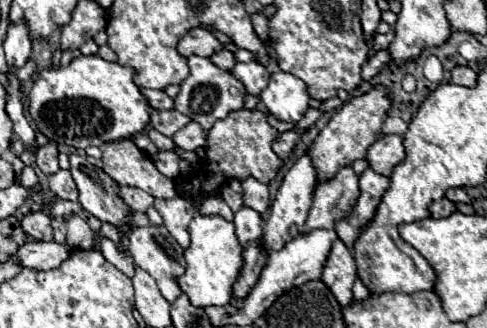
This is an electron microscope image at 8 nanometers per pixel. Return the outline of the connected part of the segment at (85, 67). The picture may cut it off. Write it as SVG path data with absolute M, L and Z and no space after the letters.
M77 56L67 68L39 72L31 88L29 112L37 128L57 144L87 148L131 138L149 126L151 110L133 78L133 68L103 60L101 56Z

